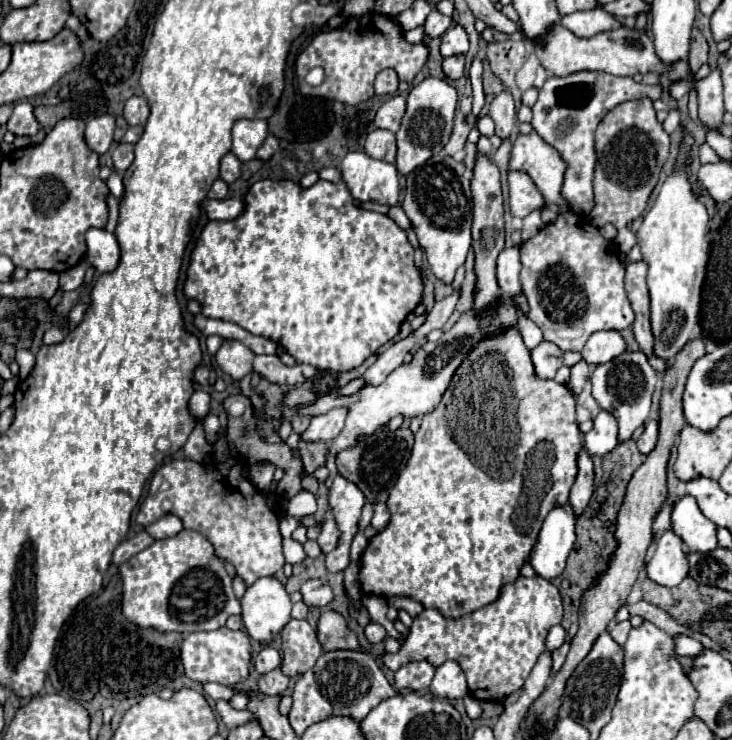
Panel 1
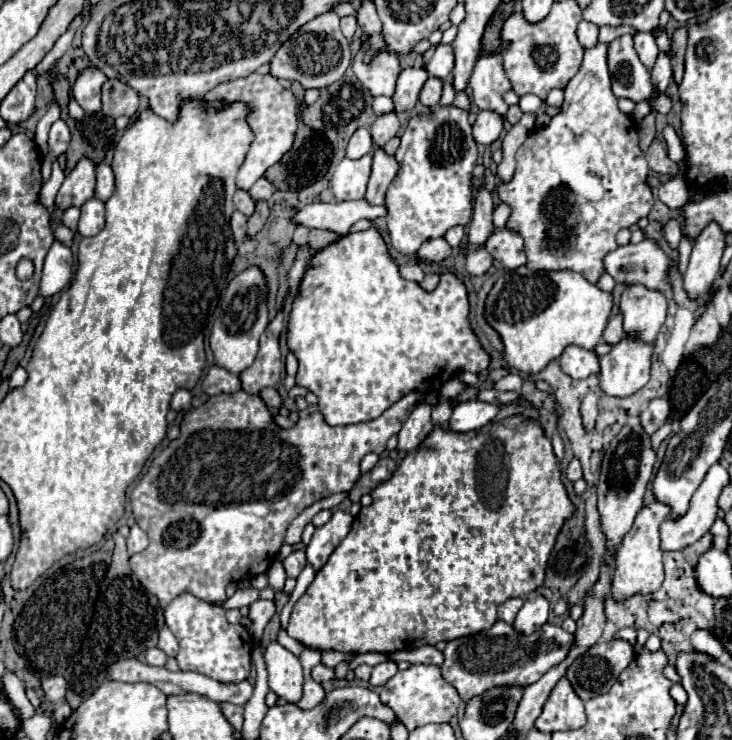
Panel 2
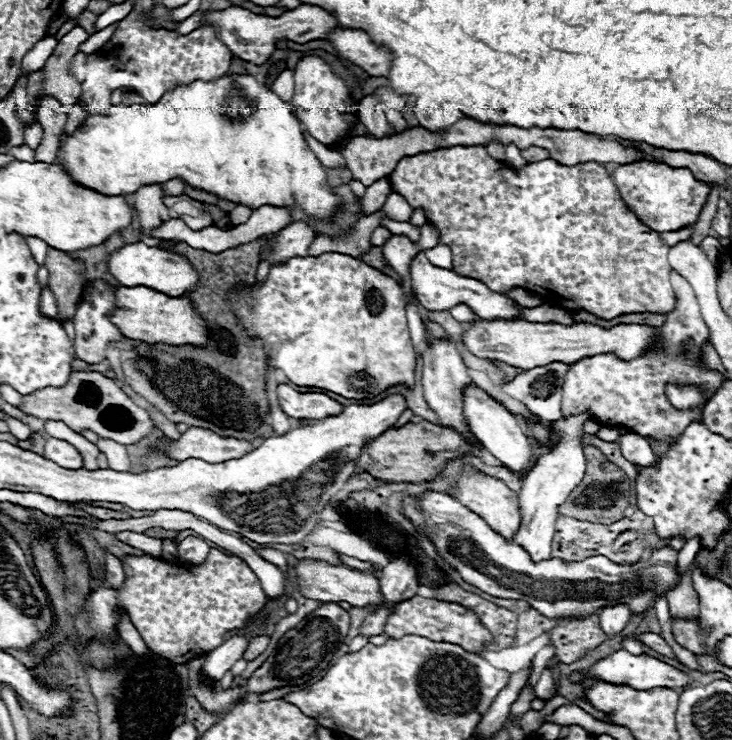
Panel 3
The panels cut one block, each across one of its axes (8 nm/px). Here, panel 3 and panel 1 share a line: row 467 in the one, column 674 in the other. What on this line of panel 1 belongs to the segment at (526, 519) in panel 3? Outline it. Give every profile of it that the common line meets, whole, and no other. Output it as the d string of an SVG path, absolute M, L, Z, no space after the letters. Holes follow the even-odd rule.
M664 532L646 562L646 576L662 586L678 586L688 576L688 560L682 540L672 532Z

